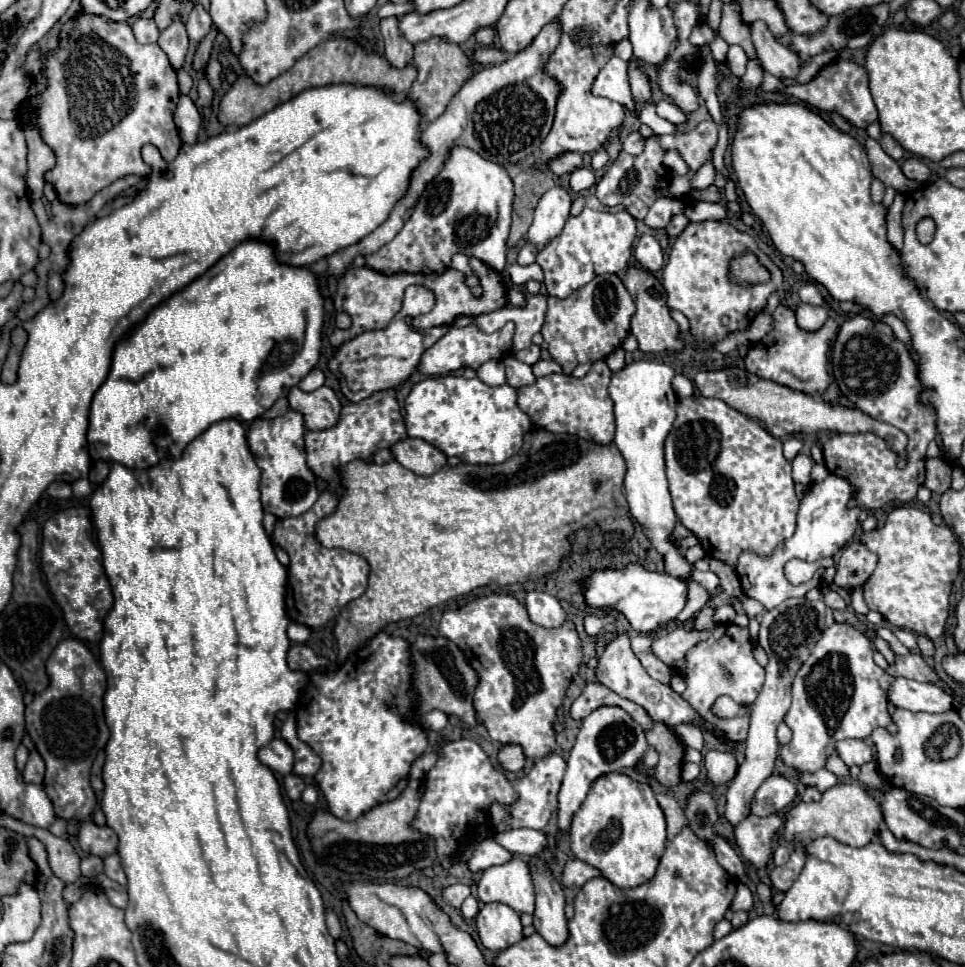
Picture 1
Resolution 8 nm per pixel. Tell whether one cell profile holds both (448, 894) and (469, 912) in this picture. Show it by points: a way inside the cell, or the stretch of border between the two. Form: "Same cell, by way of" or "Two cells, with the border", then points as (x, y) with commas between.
Two cells, with the border (460, 909), (461, 905), (463, 905), (463, 901), (465, 901), (465, 899), (467, 899), (469, 895), (474, 893)

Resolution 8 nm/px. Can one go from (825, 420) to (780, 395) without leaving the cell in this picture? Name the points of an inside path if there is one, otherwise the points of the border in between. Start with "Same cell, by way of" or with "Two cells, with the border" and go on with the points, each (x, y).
Same cell, by way of (797, 414)

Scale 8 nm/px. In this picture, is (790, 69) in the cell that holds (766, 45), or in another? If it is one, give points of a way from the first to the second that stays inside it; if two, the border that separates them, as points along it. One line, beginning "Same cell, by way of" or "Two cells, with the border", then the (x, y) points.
Same cell, by way of (779, 64)

